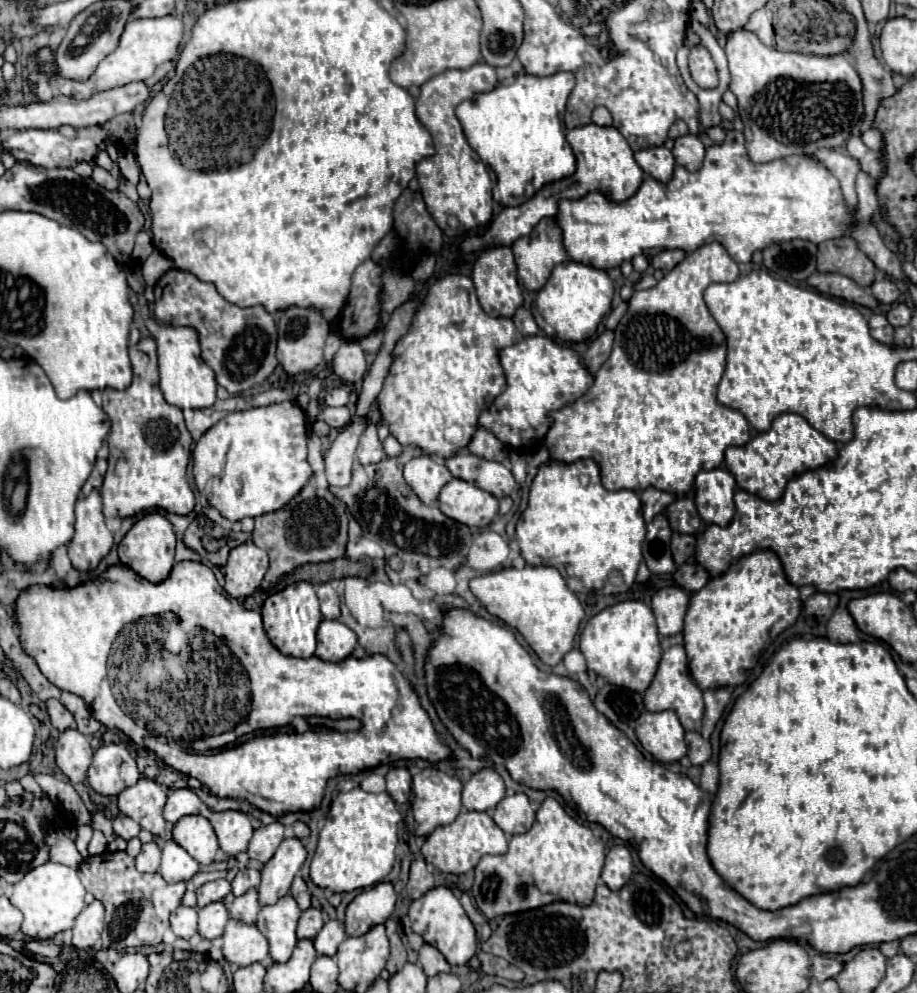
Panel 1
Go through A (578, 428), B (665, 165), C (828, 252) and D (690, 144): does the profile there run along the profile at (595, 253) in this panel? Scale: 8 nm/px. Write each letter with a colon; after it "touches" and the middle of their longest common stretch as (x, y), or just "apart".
A: touches (723, 247)
B: touches (662, 181)
C: touches (830, 239)
D: touches (696, 169)

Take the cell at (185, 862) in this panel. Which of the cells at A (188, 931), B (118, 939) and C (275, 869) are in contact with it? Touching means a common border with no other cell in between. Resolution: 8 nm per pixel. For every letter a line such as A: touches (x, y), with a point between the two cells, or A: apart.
A: apart
B: touches (171, 882)
C: apart

